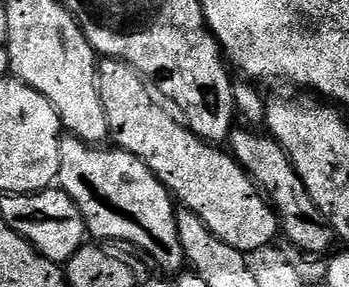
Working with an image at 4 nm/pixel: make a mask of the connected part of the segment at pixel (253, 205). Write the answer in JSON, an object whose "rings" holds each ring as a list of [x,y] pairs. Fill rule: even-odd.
{"rings":[[[101,59],[98,75],[100,101],[106,110],[108,134],[115,147],[134,154],[134,158],[143,162],[173,197],[183,207],[198,214],[198,218],[202,218],[202,222],[206,222],[208,229],[222,238],[226,246],[234,246],[234,250],[251,254],[269,247],[275,241],[272,239],[281,231],[280,218],[252,177],[232,155],[223,147],[197,138],[157,99],[154,92],[152,97],[145,77],[126,61]]]}

